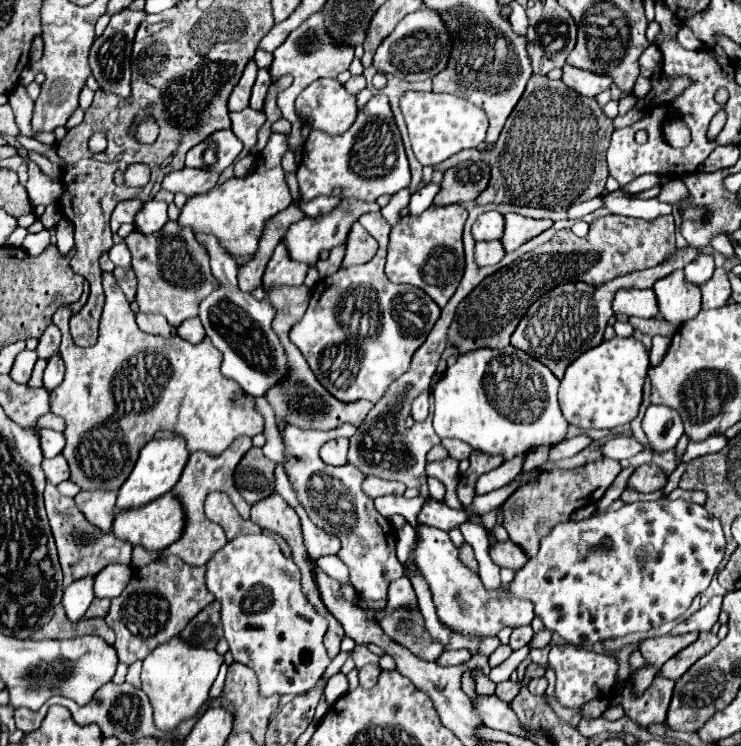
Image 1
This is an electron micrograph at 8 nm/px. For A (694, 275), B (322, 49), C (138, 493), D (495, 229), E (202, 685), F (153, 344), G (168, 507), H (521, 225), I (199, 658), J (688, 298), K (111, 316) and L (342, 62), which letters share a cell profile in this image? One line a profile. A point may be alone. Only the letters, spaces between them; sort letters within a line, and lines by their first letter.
A
B L
C
D
E I
F K
G
H
J

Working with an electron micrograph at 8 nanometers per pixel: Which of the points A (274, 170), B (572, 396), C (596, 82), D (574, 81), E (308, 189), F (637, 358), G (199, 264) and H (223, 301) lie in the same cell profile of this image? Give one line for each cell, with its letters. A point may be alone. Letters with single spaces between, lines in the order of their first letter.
A
B F
C D
E
G
H

